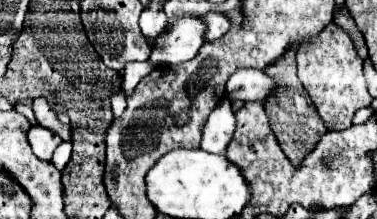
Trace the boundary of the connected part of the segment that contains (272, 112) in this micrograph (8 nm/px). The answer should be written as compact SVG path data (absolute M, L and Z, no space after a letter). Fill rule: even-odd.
M292 45L280 59L276 59L276 63L272 63L272 65L268 65L264 69L264 73L274 79L274 89L268 95L272 99L264 101L264 109L266 109L266 115L270 119L270 127L272 127L274 135L276 135L282 151L286 153L286 157L294 165L300 165L304 155L314 149L314 145L304 145L300 139L320 139L326 133L326 127L322 123L322 119L316 115L316 109L312 109L308 93L304 91L300 79L296 77L296 63L294 63L296 49L298 47Z

